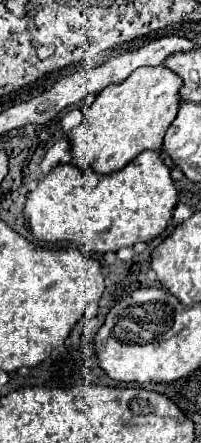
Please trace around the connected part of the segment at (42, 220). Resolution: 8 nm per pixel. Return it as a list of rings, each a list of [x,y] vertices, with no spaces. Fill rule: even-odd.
[[[144,150],[120,172],[112,172],[106,176],[100,176],[96,172],[82,172],[74,164],[60,164],[52,168],[52,172],[48,172],[42,182],[38,182],[36,190],[28,194],[24,216],[28,216],[32,234],[40,240],[70,240],[82,244],[87,251],[98,254],[118,252],[124,246],[134,246],[136,242],[150,242],[158,238],[172,218],[172,210],[178,202],[176,194],[178,192],[170,178],[170,170],[164,166],[162,158],[154,150]]]

